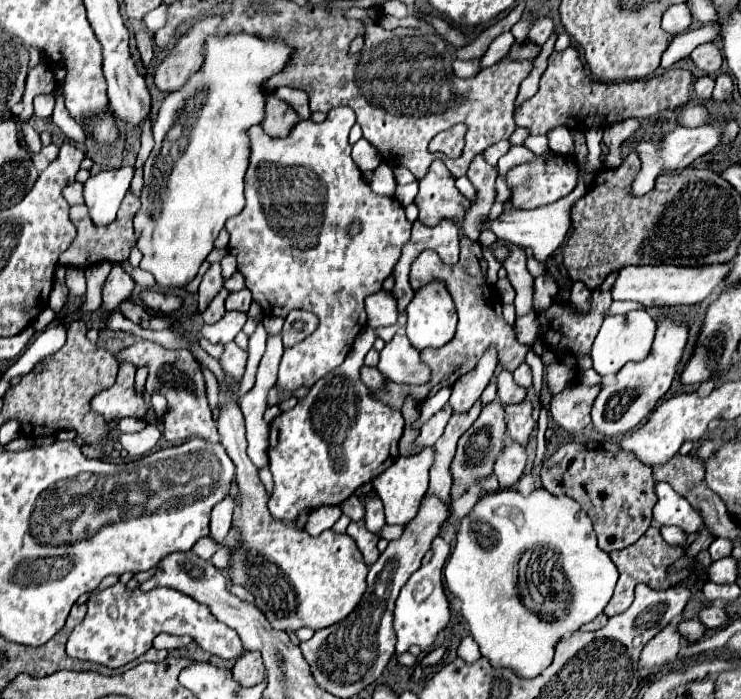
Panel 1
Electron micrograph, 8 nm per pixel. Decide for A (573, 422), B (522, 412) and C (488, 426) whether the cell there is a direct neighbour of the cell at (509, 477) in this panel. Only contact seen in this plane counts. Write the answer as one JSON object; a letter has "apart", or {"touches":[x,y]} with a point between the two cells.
{"A":"apart","B":{"touches":[516,441]},"C":{"touches":[498,454]}}

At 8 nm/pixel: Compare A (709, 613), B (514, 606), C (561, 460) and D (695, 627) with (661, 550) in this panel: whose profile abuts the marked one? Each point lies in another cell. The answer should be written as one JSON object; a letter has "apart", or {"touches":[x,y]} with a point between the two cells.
{"A":"apart","B":{"touches":[617,578]},"C":{"touches":[633,543]},"D":"apart"}

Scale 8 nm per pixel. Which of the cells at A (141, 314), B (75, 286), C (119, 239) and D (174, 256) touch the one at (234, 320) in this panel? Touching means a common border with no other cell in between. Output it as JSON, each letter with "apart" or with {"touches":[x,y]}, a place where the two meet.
{"A":"apart","B":"apart","C":"apart","D":"apart"}

